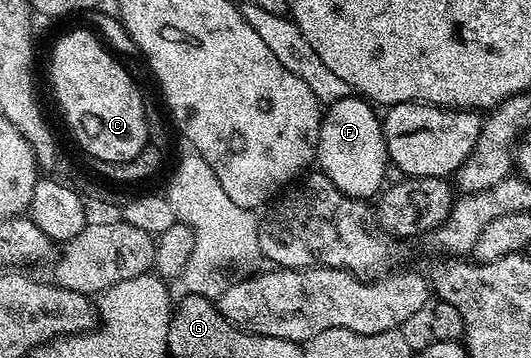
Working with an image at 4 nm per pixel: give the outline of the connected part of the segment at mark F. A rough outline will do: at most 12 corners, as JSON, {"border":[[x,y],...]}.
{"border":[[367,99],[329,103],[317,169],[353,198],[387,181],[382,118]]}

